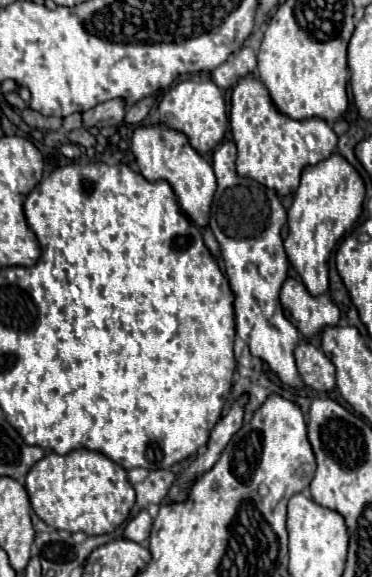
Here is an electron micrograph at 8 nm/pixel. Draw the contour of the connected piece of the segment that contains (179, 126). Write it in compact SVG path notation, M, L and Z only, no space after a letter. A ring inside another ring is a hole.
M194 80L178 82L162 94L162 98L158 102L158 122L166 124L168 128L172 128L176 132L186 134L190 140L190 146L198 154L212 152L224 138L226 124L228 124L224 94L210 80L206 80L206 82L194 82Z

